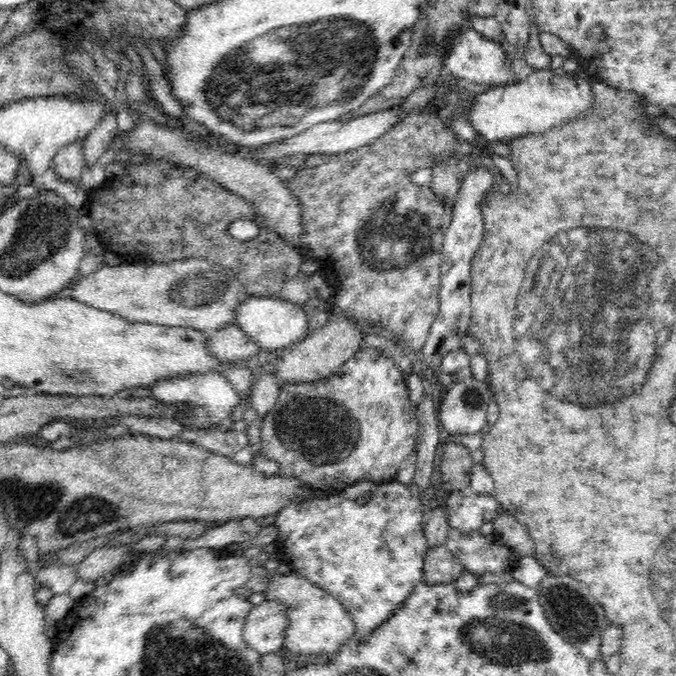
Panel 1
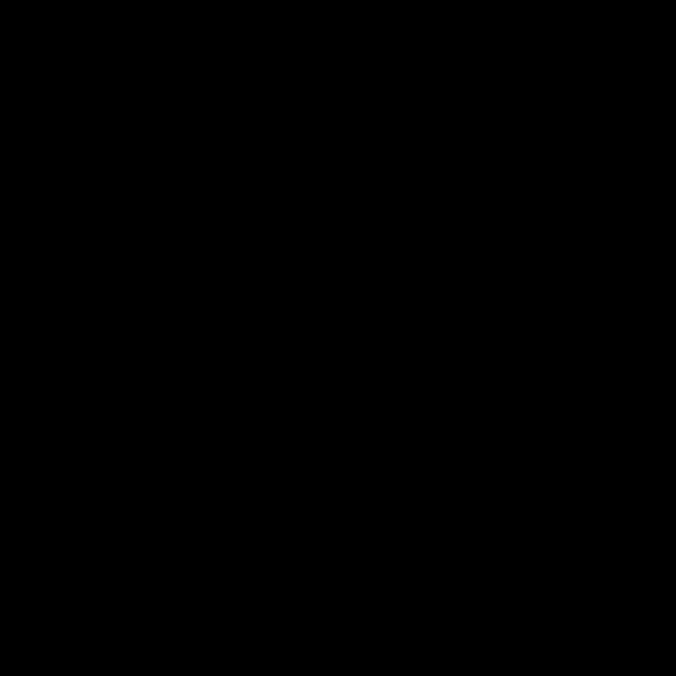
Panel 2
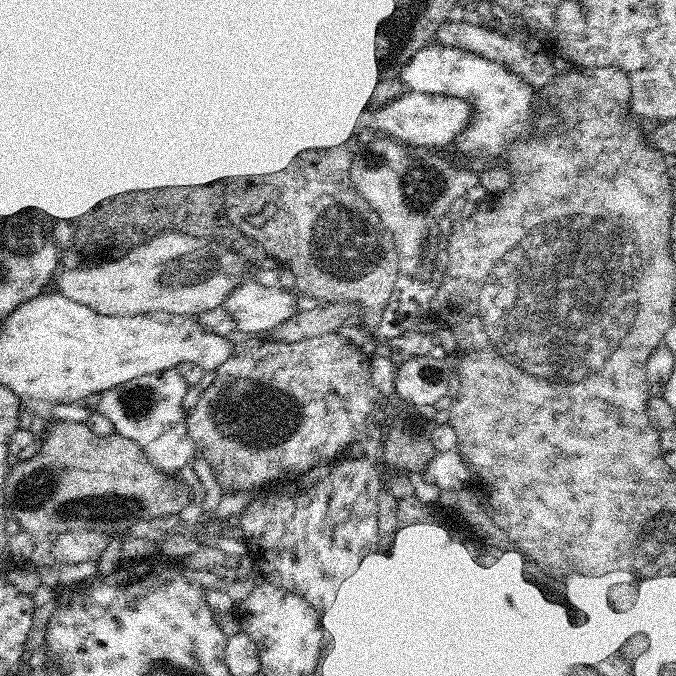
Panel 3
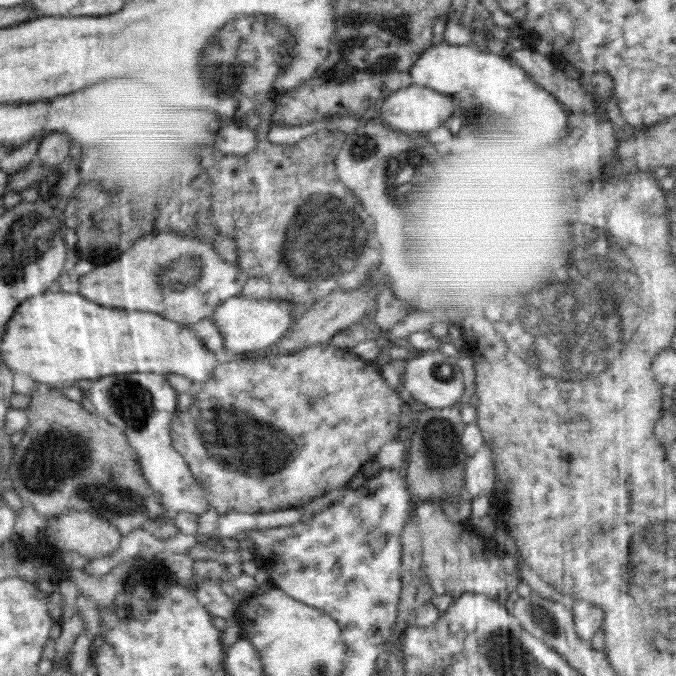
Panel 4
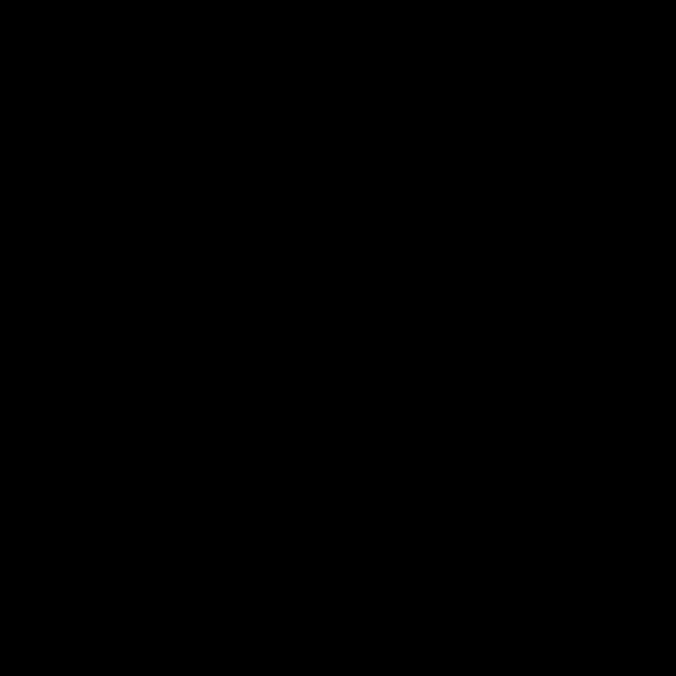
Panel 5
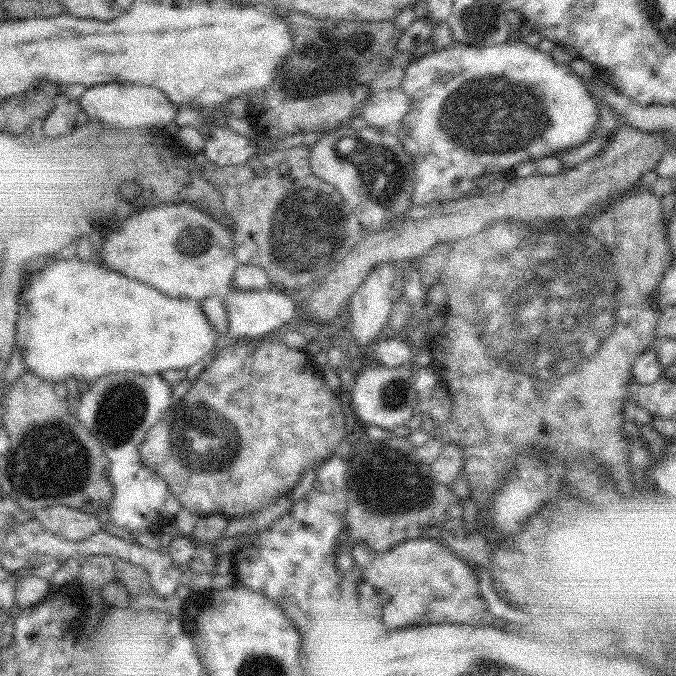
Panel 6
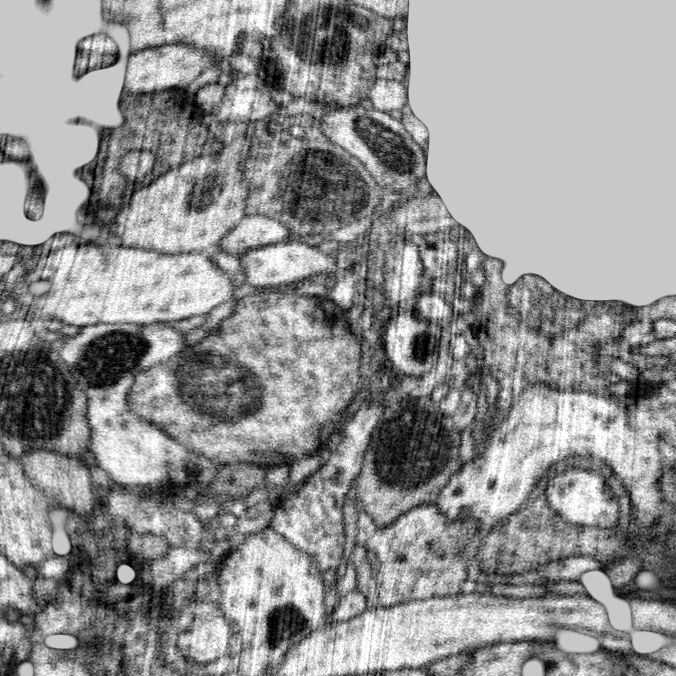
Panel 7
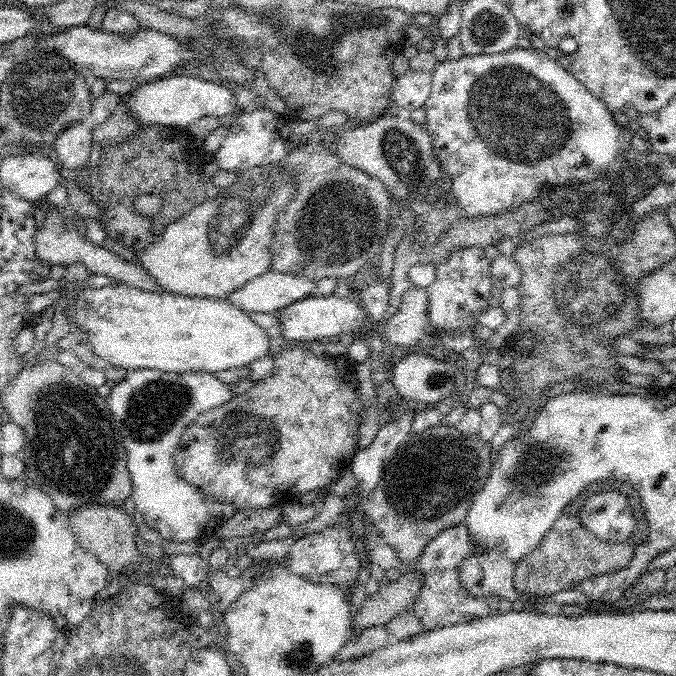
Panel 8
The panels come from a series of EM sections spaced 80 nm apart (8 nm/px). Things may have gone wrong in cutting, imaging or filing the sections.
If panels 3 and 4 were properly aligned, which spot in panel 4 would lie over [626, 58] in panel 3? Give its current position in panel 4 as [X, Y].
[613, 57]

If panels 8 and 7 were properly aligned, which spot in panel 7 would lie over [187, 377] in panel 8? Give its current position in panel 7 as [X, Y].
[152, 326]

